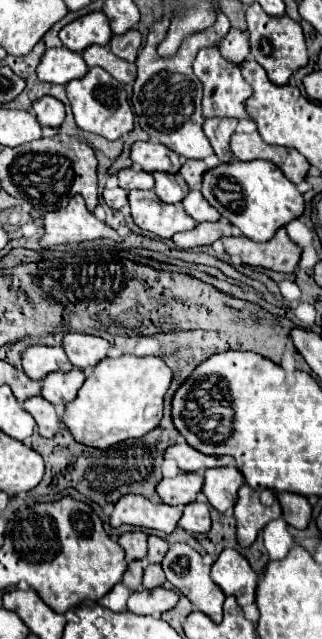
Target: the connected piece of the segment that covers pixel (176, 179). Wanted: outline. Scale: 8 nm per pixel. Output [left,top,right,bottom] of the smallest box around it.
[155,172,189,204]

